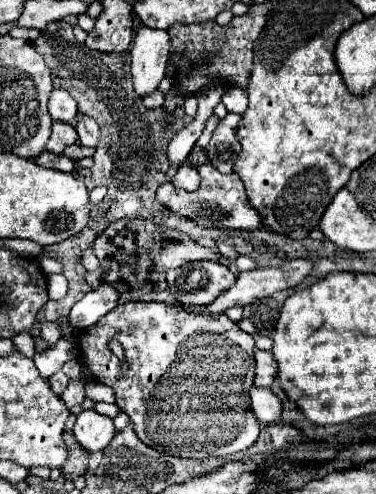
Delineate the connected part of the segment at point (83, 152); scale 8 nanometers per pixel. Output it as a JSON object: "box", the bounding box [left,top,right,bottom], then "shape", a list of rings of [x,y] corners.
{"box":[64,144,94,160],"shape":[[[74,144],[74,146],[70,146],[64,154],[66,154],[68,158],[72,158],[72,160],[80,160],[80,158],[84,158],[84,156],[92,156],[94,150],[92,150],[92,148],[84,148],[84,146]]]}

